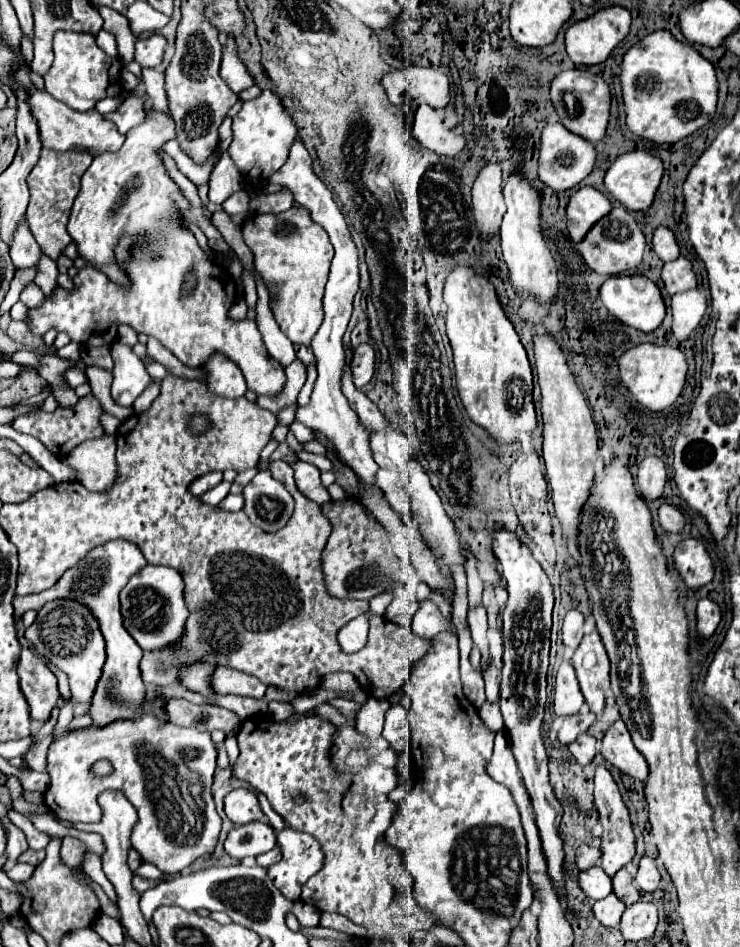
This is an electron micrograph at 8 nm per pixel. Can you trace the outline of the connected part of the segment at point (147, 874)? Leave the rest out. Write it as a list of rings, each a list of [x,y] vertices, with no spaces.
[[[142,862],[140,867],[138,867],[133,873],[134,875],[147,879],[164,879],[164,882],[171,881],[175,878],[175,875],[165,875],[155,865],[146,862]]]

